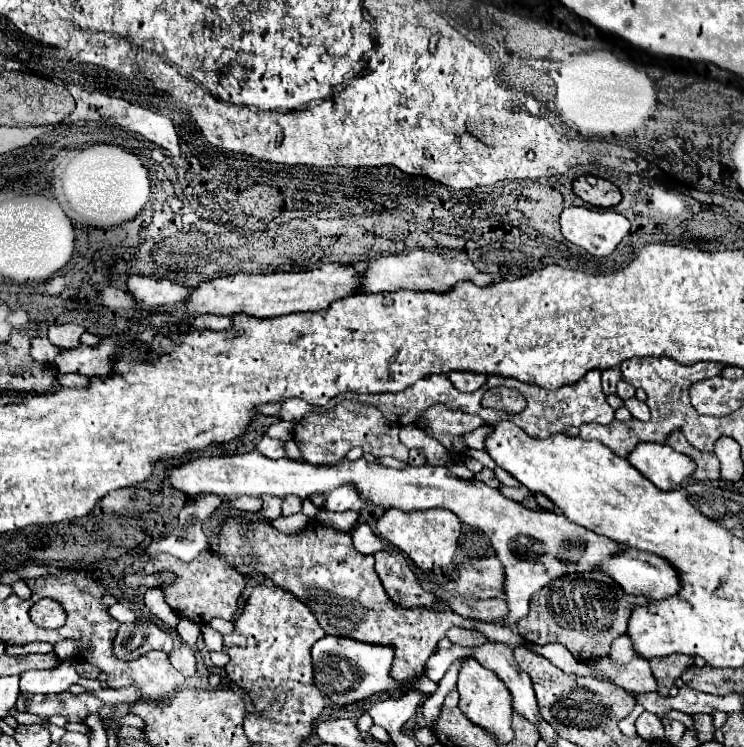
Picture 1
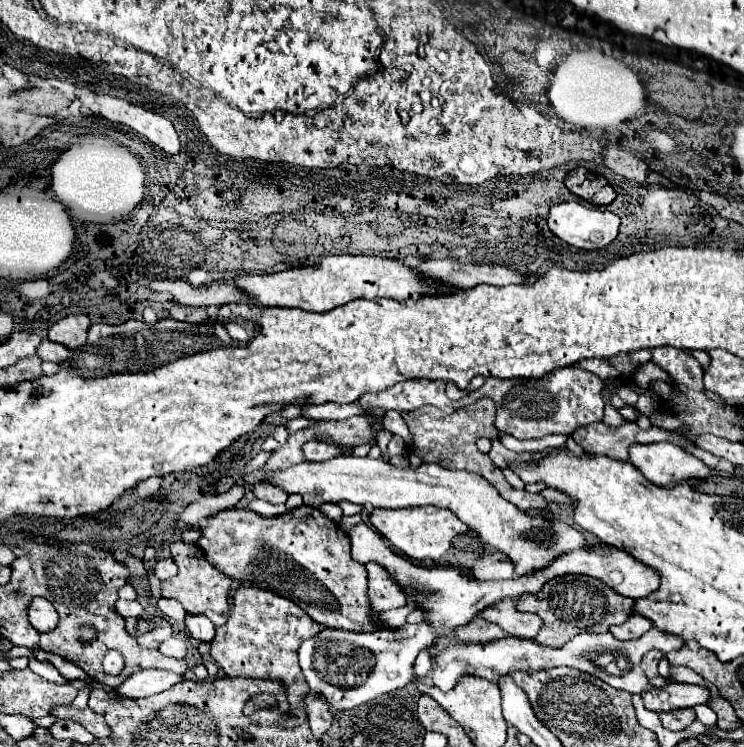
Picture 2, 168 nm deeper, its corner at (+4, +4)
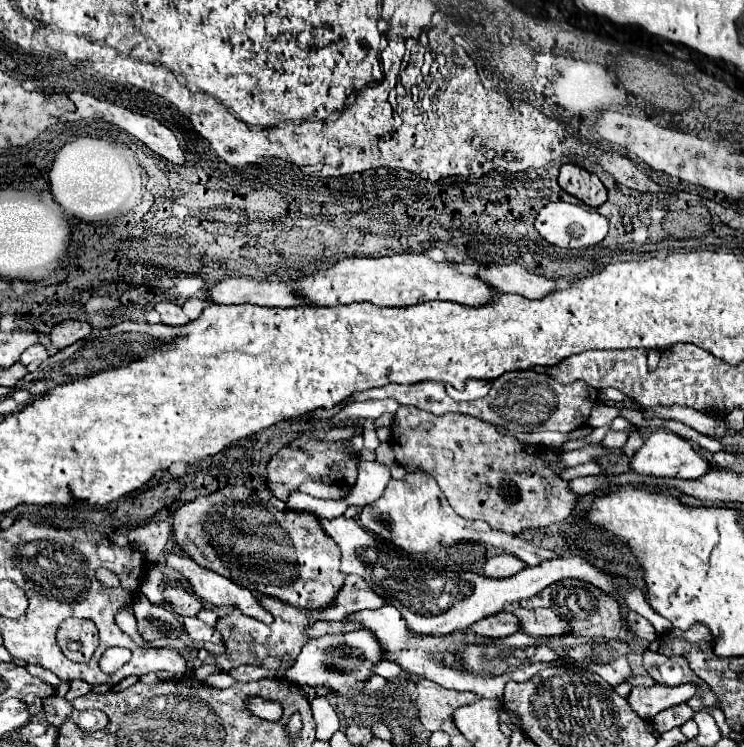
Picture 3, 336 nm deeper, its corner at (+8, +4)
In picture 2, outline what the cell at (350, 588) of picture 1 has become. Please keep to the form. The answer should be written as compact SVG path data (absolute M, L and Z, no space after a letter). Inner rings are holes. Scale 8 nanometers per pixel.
M299 506L275 518L263 518L247 508L229 508L203 520L203 524L199 524L199 532L201 536L197 546L205 552L207 562L229 578L251 582L263 590L271 590L293 600L325 628L343 628L353 632L377 630L369 610L365 566L351 558L347 534L327 516L323 516L319 508ZM239 544L241 550L229 550L229 546L235 548Z

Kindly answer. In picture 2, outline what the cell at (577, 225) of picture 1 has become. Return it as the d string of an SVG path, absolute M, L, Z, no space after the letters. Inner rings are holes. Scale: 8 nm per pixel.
M579 202L557 204L547 216L547 226L557 238L583 250L599 250L613 242L619 224L617 214Z

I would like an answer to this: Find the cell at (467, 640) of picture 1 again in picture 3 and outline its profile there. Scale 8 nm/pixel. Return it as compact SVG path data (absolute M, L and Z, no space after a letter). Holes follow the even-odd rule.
M499 612L495 616L487 616L483 620L479 620L477 624L471 626L471 632L477 636L485 636L485 638L503 638L509 636L513 632L519 630L519 622L517 616L509 614L509 612Z

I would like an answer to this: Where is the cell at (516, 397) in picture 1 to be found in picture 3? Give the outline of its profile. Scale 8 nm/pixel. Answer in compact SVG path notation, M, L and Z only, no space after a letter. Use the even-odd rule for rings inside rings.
M399 406L391 424L391 444L397 462L407 472L421 468L437 480L439 488L459 516L467 520L483 520L491 528L503 530L507 534L521 534L525 528L545 528L561 522L577 504L577 496L569 492L569 482L559 478L559 472L565 470L565 466L559 462L557 452L547 446L525 446L515 438L499 434L495 428L489 426L489 422L469 414L435 416L415 406Z

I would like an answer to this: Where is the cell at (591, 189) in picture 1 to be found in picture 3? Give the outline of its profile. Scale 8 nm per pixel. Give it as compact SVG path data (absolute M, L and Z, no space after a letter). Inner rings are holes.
M577 164L561 166L559 186L591 208L597 208L607 200L607 188L601 184L601 180Z

